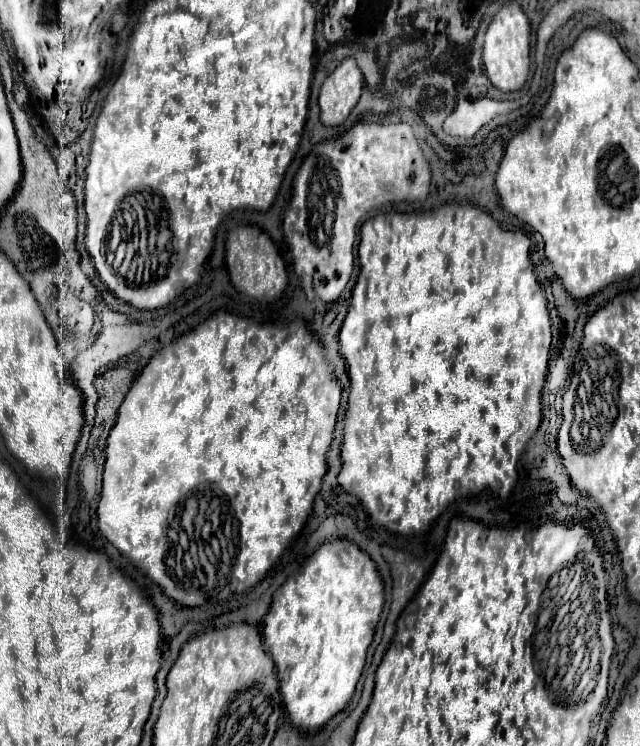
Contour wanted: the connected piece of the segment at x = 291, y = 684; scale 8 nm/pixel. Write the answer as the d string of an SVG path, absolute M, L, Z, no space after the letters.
M348 540L322 544L274 594L270 612L264 618L264 648L268 648L274 658L282 702L296 728L320 730L330 718L348 706L362 676L366 652L374 640L382 606L384 586L376 572L376 564L366 552Z

